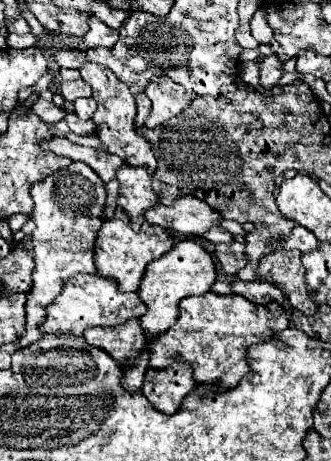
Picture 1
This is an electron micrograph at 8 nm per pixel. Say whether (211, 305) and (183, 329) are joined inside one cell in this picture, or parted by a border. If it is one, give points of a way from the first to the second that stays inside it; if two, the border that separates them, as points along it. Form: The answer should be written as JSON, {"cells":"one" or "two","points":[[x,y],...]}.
{"cells":"one","points":[[187,325]]}

